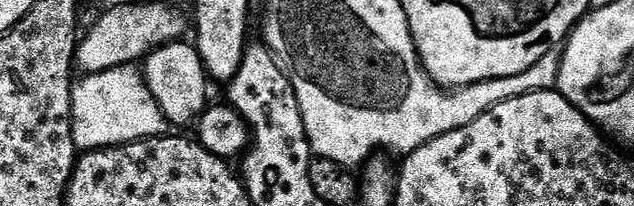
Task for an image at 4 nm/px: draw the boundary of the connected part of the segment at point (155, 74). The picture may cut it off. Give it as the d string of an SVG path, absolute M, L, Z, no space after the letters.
M173 42L149 52L142 64L142 75L148 84L150 94L158 102L169 125L191 125L205 108L209 107L208 84L210 77L204 70L204 63L191 43Z

